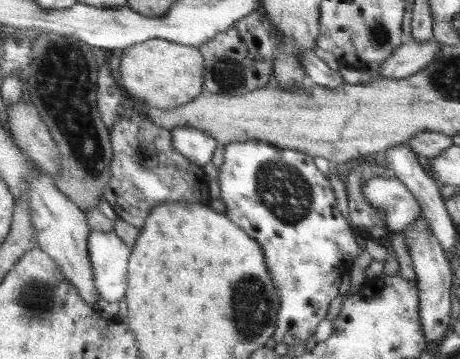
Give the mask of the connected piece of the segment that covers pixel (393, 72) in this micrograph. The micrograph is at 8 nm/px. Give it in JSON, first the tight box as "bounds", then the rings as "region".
{"bounds":[374,39,441,79],"region":[[[407,39],[380,65],[379,75],[374,79],[403,79],[409,77],[431,62],[437,61],[440,49],[441,43],[435,39],[422,43]]]}

